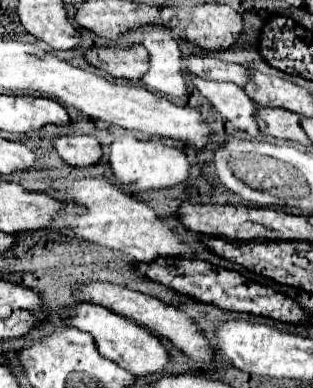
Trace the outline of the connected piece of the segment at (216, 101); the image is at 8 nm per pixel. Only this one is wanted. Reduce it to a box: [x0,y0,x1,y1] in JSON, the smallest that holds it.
[190,73,258,137]

